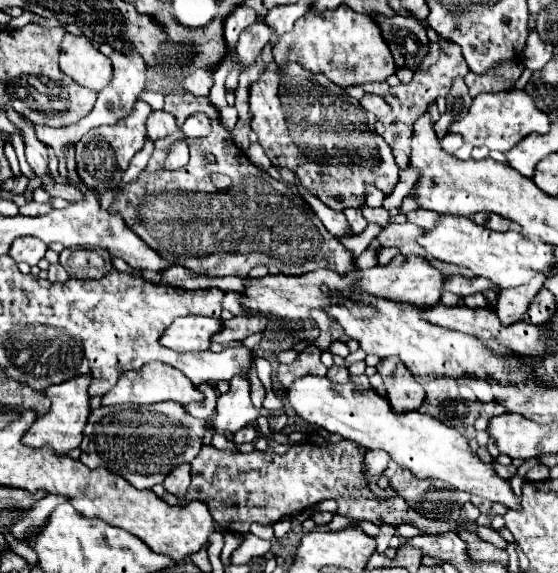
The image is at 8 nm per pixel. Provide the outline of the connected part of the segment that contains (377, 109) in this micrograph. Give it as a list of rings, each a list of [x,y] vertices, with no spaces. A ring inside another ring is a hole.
[[[366,94],[360,104],[376,117],[384,117],[391,112],[391,107],[385,102],[384,98],[376,94]]]

